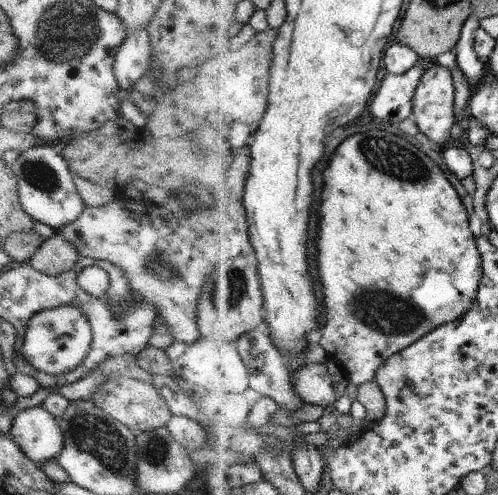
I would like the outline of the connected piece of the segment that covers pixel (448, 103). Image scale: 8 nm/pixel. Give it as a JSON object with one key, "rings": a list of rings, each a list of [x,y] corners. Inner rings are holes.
{"rings":[[[434,64],[432,68],[424,72],[414,98],[414,118],[419,130],[443,148],[450,142],[454,126],[458,124],[458,116],[456,116],[456,82],[454,82],[452,72],[446,66]]]}

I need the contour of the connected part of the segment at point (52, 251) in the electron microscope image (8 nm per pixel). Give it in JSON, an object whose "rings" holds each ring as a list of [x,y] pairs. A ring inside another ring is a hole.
{"rings":[[[54,232],[42,242],[29,263],[32,268],[44,274],[58,276],[70,270],[80,258],[81,255],[76,252],[72,243],[66,240],[61,232]]]}

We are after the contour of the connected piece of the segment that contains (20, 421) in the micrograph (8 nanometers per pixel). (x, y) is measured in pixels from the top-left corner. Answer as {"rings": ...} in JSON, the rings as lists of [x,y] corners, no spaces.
{"rings":[[[42,405],[26,408],[12,421],[9,433],[17,447],[42,468],[64,450],[64,436],[56,419]]]}

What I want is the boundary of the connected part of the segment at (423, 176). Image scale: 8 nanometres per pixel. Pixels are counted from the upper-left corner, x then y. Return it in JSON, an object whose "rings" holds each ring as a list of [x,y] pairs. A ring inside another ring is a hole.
{"rings":[[[370,130],[356,134],[348,138],[336,152],[330,168],[326,170],[326,188],[322,194],[322,208],[320,208],[320,238],[318,238],[318,266],[320,266],[320,276],[324,282],[324,292],[326,292],[326,304],[328,304],[328,322],[326,328],[322,328],[322,346],[341,365],[340,374],[344,381],[352,381],[360,385],[376,380],[378,372],[394,356],[415,342],[434,332],[436,328],[462,320],[464,314],[475,305],[476,292],[478,292],[480,278],[482,277],[482,259],[478,248],[476,248],[476,237],[468,226],[468,212],[464,208],[462,196],[458,194],[456,186],[450,182],[448,174],[440,168],[436,160],[432,160],[426,151],[418,148],[406,138],[392,134],[388,130]]]}

